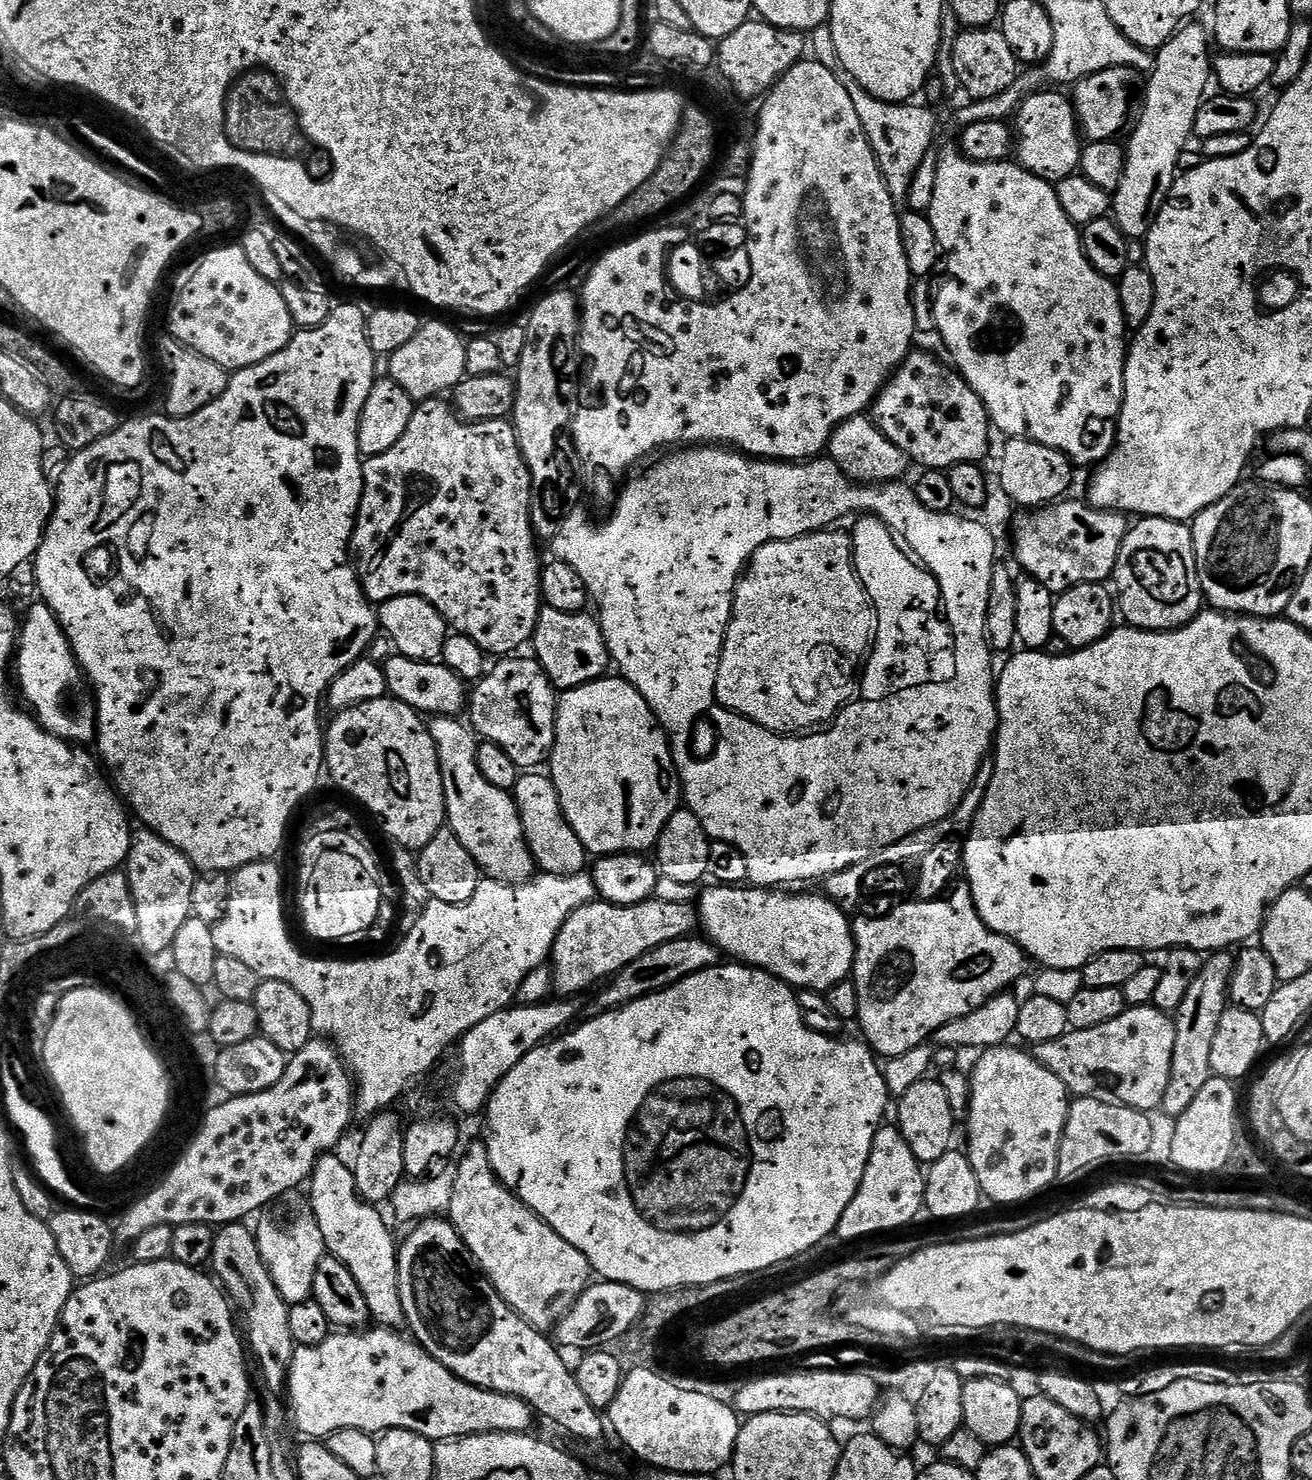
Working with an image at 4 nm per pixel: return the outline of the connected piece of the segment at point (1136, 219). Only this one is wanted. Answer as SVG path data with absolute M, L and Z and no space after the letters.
M1188 22L1180 27L1155 53L1152 71L1147 77L1146 87L1142 92L1144 109L1141 110L1140 117L1138 117L1138 112L1134 120L1134 127L1127 137L1129 140L1128 144L1126 143L1122 182L1114 194L1114 219L1129 241L1143 241L1147 237L1148 231L1154 226L1156 216L1160 213L1160 207L1166 202L1172 189L1172 183L1178 175L1179 154L1189 147L1188 139L1193 139L1196 131L1198 110L1209 91L1209 89L1207 90L1208 80L1210 84L1214 76L1214 56L1213 53L1208 53L1209 29L1207 32L1202 25L1192 23L1196 22Z

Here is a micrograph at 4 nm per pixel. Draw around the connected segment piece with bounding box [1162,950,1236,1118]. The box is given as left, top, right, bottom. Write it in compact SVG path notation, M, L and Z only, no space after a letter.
M1231 951L1211 953L1205 959L1198 978L1194 978L1189 993L1182 1000L1182 1006L1174 1013L1176 1021L1176 1041L1174 1042L1174 1058L1170 1082L1166 1086L1162 1112L1169 1118L1186 1114L1190 1102L1198 1098L1202 1086L1213 1077L1210 1066L1210 1050L1214 1047L1214 1034L1218 1030L1218 1022L1222 1022L1222 1014L1230 1006L1228 987L1234 974L1236 957Z

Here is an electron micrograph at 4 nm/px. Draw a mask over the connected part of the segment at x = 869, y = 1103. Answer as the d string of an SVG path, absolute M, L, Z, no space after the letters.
M720 962L716 967L707 968L698 974L690 974L690 978L682 978L682 982L678 982L666 990L655 992L646 998L638 998L624 1008L616 1009L615 1012L601 1012L591 1018L593 1020L588 1020L585 1024L577 1023L575 1027L565 1031L559 1038L549 1039L540 1047L530 1050L530 1054L526 1054L522 1058L522 1062L518 1062L518 1066L514 1066L514 1070L510 1070L510 1074L506 1074L500 1079L500 1083L492 1091L492 1097L488 1099L486 1105L486 1117L488 1116L486 1143L490 1166L496 1171L498 1179L507 1188L511 1188L519 1196L522 1203L534 1209L558 1235L566 1238L566 1242L570 1242L570 1246L582 1250L582 1254L586 1254L593 1273L601 1281L609 1280L626 1286L634 1286L639 1292L645 1294L665 1292L674 1288L713 1284L719 1280L729 1280L735 1276L749 1276L752 1272L764 1272L767 1268L775 1268L782 1262L793 1260L798 1254L808 1252L810 1246L824 1244L827 1241L827 1236L831 1237L835 1233L846 1206L850 1206L850 1202L862 1182L862 1174L866 1174L866 1162L870 1158L870 1146L874 1146L874 1134L885 1123L884 1111L887 1110L888 1103L890 1103L888 1084L884 1080L878 1057L867 1043L861 1042L859 1039L857 1039L858 1041L844 1040L845 1038L824 1036L821 1032L810 1030L804 1025L804 1019L800 1013L800 1002L791 984L783 984L777 976L771 976L770 973L763 972L760 968L749 968L748 965L739 962Z

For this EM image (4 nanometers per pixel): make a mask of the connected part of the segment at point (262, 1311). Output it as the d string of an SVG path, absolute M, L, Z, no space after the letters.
M245 1223L223 1225L215 1238L214 1254L210 1261L214 1266L213 1273L221 1282L233 1305L242 1310L247 1322L246 1338L250 1352L256 1355L264 1376L268 1379L267 1387L280 1394L285 1391L288 1382L288 1366L292 1355L298 1347L290 1330L290 1305L278 1292L269 1270L264 1264L261 1252L258 1250L255 1233Z

